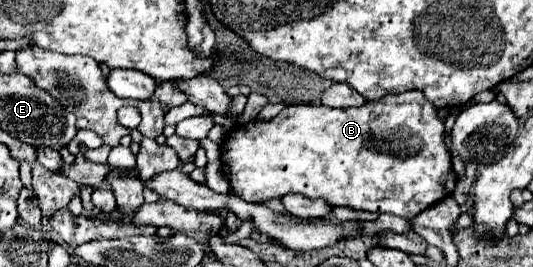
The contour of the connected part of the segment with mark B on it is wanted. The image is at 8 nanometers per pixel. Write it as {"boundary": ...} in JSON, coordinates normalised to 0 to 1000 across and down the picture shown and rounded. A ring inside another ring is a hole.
{"boundary":[[[760,341],[760,348],[730,356],[730,363],[722,356],[707,378],[689,378],[677,401],[655,401],[655,408],[621,408],[610,393],[602,393],[602,401],[542,393],[508,453],[471,453],[467,468],[445,468],[437,491],[430,491],[418,543],[415,543],[415,625],[418,625],[433,700],[441,708],[441,723],[448,738],[460,738],[460,753],[501,753],[501,745],[531,738],[538,723],[565,723],[565,730],[576,730],[583,745],[602,738],[629,775],[647,768],[647,775],[674,783],[674,790],[737,798],[737,805],[752,805],[760,820],[771,820],[771,813],[786,805],[790,790],[797,790],[801,775],[842,738],[854,708],[854,685],[857,685],[857,655],[846,625],[846,581],[831,536],[831,446],[820,431],[820,408],[812,393],[805,393],[805,378],[797,378],[797,363],[786,341]]]}

